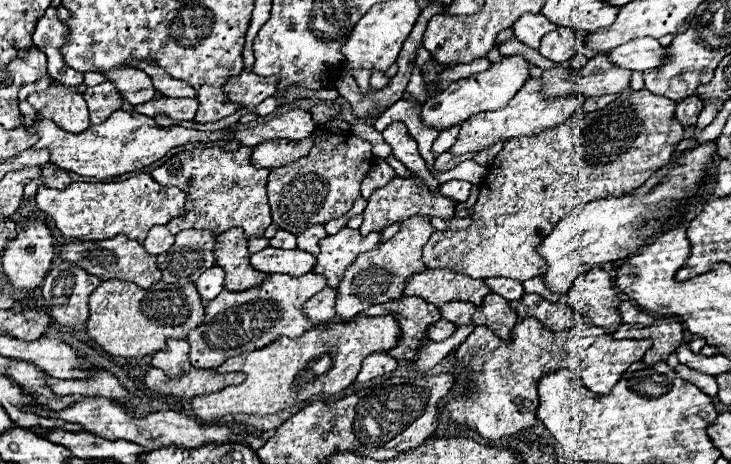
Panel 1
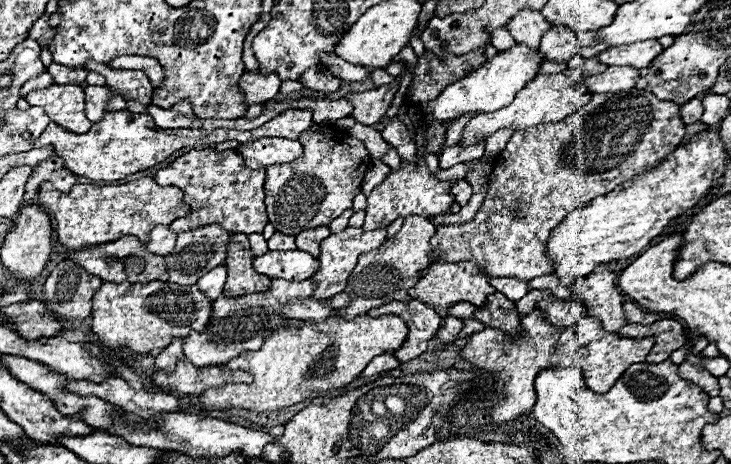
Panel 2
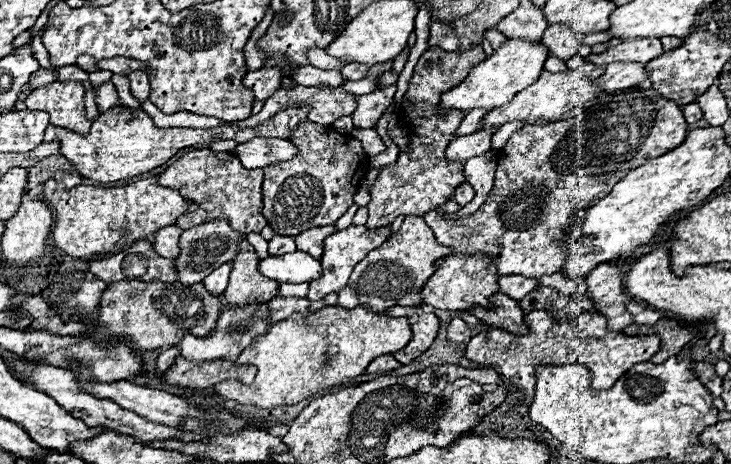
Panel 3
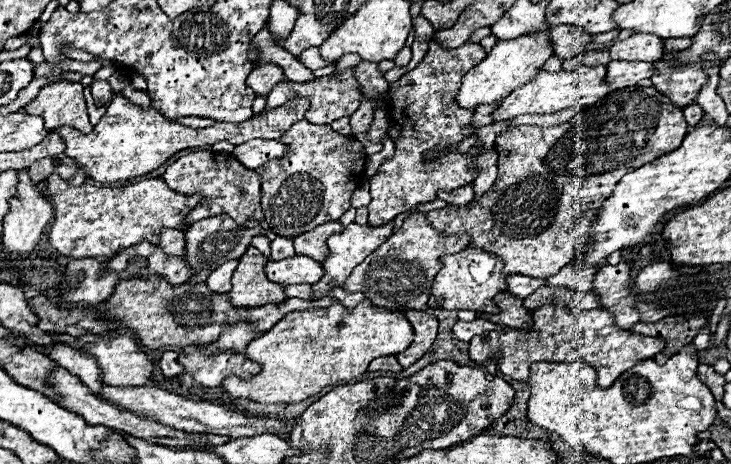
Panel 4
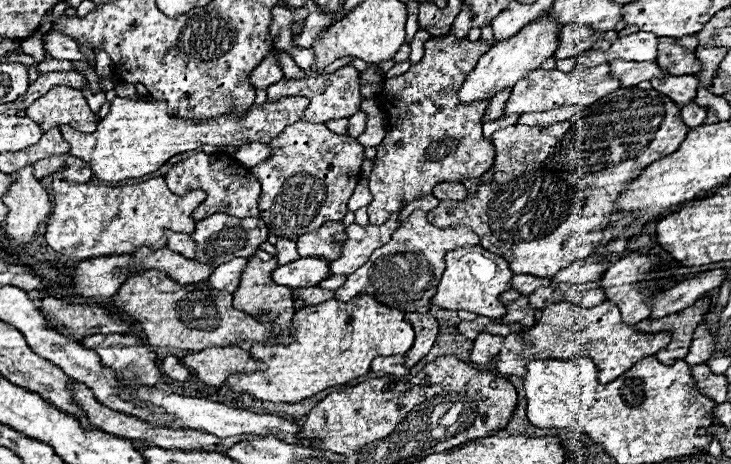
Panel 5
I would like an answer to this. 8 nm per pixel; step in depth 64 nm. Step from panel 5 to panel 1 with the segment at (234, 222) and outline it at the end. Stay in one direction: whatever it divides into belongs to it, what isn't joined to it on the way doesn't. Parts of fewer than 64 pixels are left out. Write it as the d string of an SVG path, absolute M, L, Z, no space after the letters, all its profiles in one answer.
M184 230L174 246L158 256L158 268L166 284L194 284L216 262L216 234L212 230Z

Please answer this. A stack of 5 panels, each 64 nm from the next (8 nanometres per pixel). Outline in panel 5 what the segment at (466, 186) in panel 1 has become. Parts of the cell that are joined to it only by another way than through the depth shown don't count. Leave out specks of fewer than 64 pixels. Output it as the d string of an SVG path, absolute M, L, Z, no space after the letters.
M442 182L438 186L434 186L432 194L438 198L438 200L462 200L466 194L464 194L464 188L460 188L458 182Z

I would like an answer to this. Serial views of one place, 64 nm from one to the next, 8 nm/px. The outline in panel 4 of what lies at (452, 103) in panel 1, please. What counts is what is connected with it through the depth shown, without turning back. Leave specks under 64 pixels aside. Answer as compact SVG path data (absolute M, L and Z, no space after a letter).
M546 26L540 32L518 36L514 40L498 40L490 54L486 54L486 58L462 78L462 88L456 96L460 108L476 108L482 104L502 102L514 88L530 82L536 76L536 72L544 66L544 62L554 54L548 32L550 28Z

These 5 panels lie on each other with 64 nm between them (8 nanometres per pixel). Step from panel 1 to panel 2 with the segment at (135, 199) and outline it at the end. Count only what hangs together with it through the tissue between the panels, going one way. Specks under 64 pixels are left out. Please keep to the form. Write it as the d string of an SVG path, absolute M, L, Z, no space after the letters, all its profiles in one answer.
M140 178L120 186L76 184L70 192L58 192L52 184L40 186L38 204L54 218L58 242L68 252L108 244L122 236L136 236L140 242L148 240L148 232L158 224L170 224L188 214L188 204L182 202L182 190L174 186L158 186L154 178Z

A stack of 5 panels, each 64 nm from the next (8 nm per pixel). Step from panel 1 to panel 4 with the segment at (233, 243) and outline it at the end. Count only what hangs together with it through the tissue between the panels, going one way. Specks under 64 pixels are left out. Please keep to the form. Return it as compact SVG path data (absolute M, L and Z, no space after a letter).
M248 248L246 256L240 258L240 264L232 276L230 290L230 302L234 304L234 308L282 304L288 298L284 294L284 286L274 284L266 278L264 268L268 262L268 256L262 256L262 252L256 248Z

